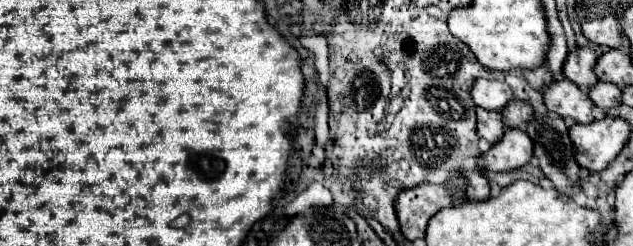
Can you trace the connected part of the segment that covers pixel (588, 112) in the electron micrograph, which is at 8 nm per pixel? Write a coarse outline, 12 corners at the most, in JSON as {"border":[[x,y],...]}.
{"border":[[568,79],[544,91],[548,111],[592,123],[594,103]]}

